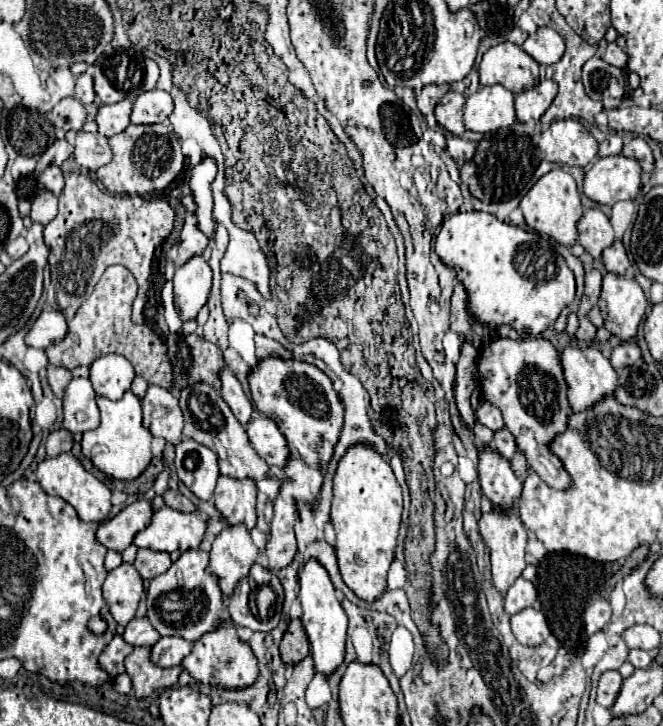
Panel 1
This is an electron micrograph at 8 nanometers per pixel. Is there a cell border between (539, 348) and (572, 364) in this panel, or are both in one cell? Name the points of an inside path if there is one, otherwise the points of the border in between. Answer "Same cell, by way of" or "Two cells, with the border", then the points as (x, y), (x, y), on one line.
Two cells, with the border (560, 352), (560, 361), (562, 364), (562, 369), (564, 370), (566, 381), (568, 382), (568, 401), (570, 402), (570, 407), (572, 408), (573, 414)

